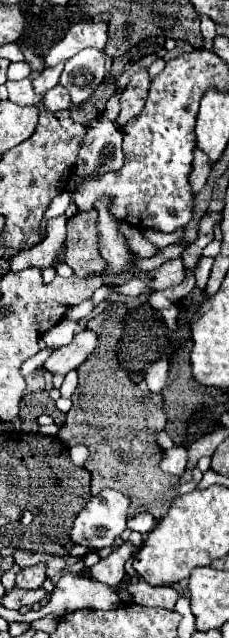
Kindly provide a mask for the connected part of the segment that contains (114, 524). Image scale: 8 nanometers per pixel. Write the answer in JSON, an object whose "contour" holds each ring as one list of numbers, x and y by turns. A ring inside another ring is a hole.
{"contour":[[101,490,77,514,71,538,75,544,87,546,89,550,113,546,115,538,119,538,127,528,127,514,129,498,117,490]]}

